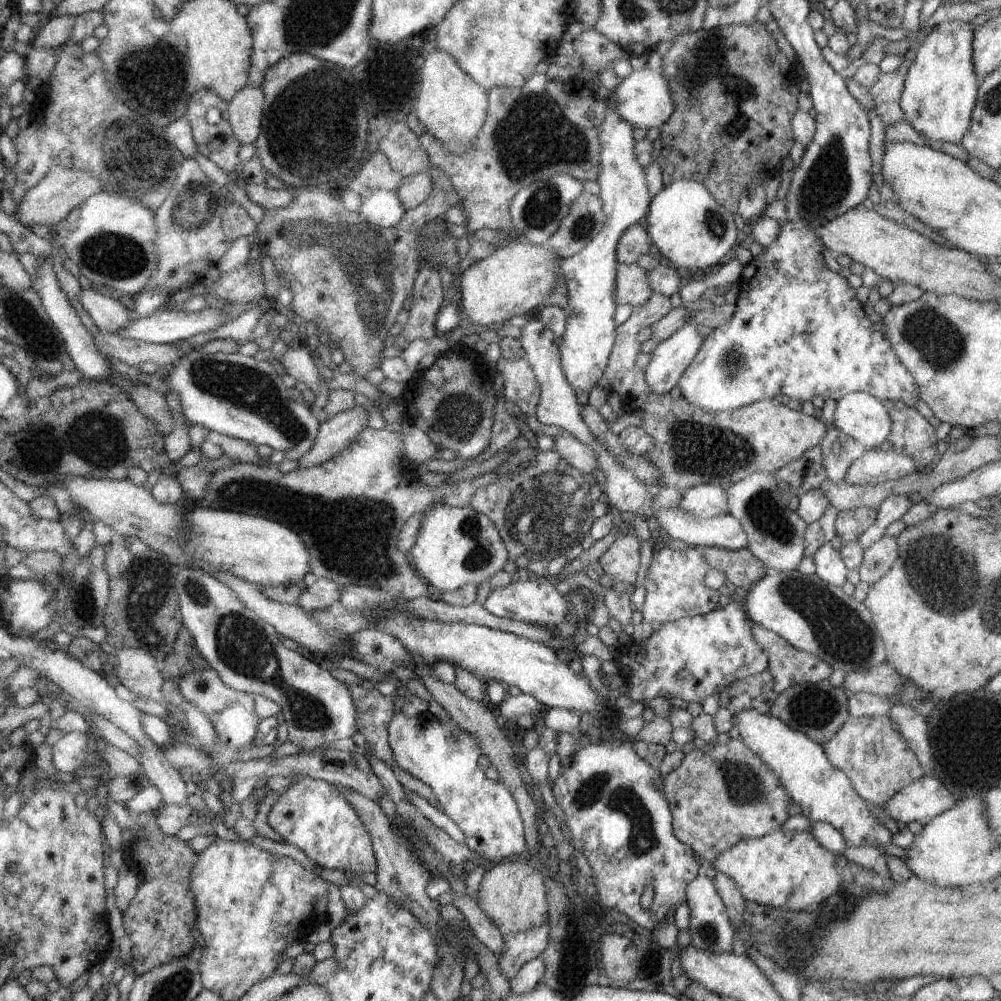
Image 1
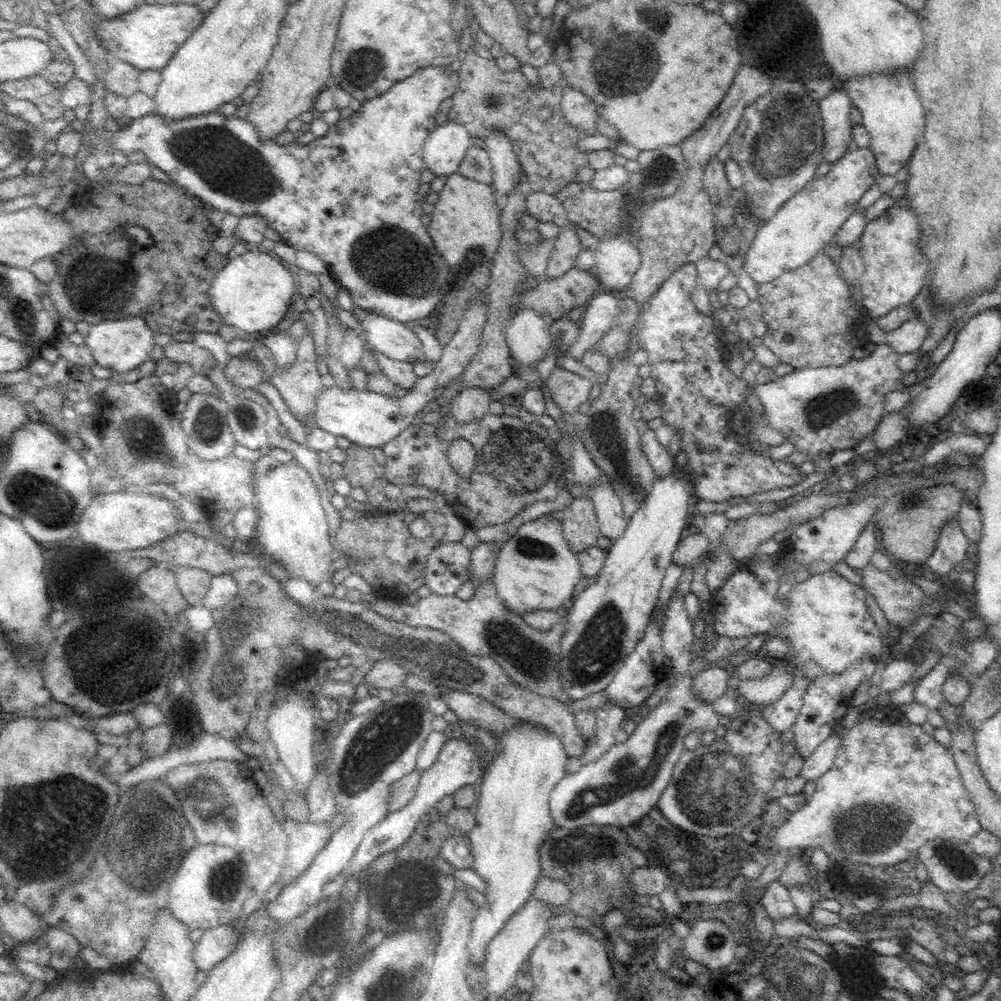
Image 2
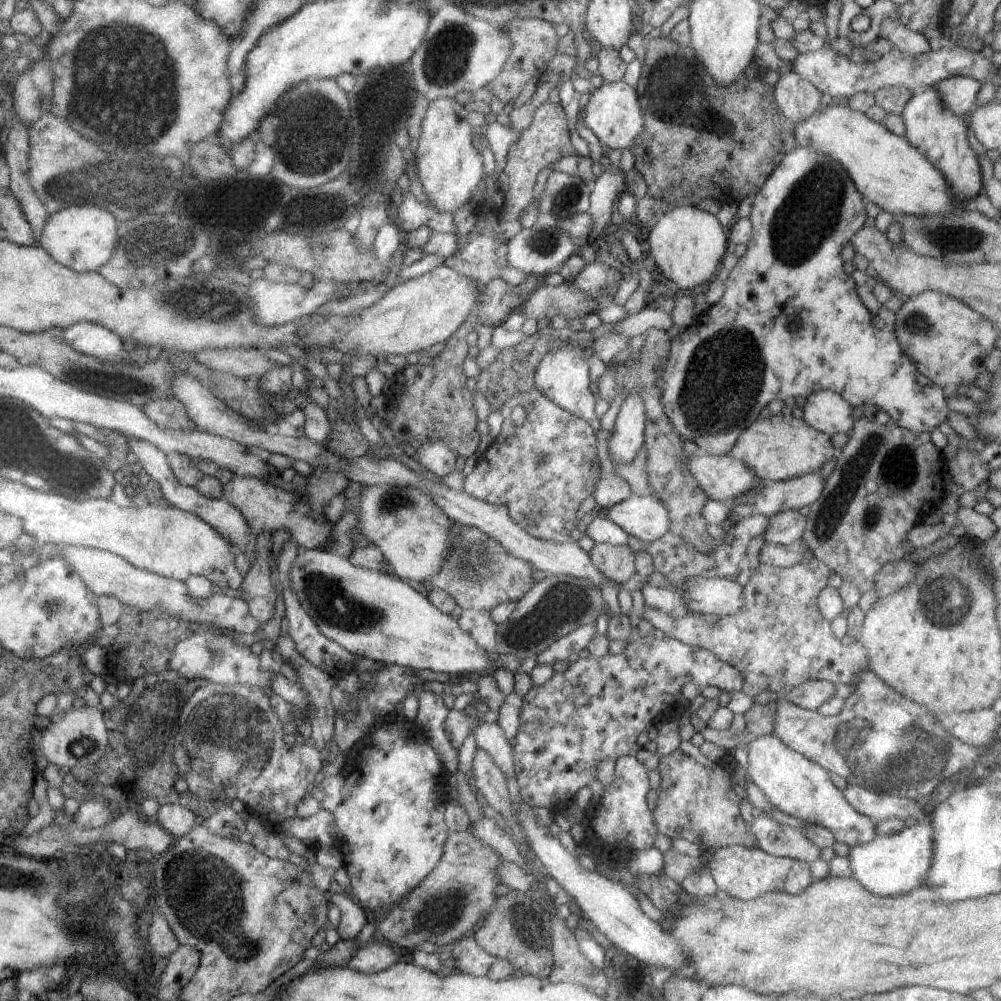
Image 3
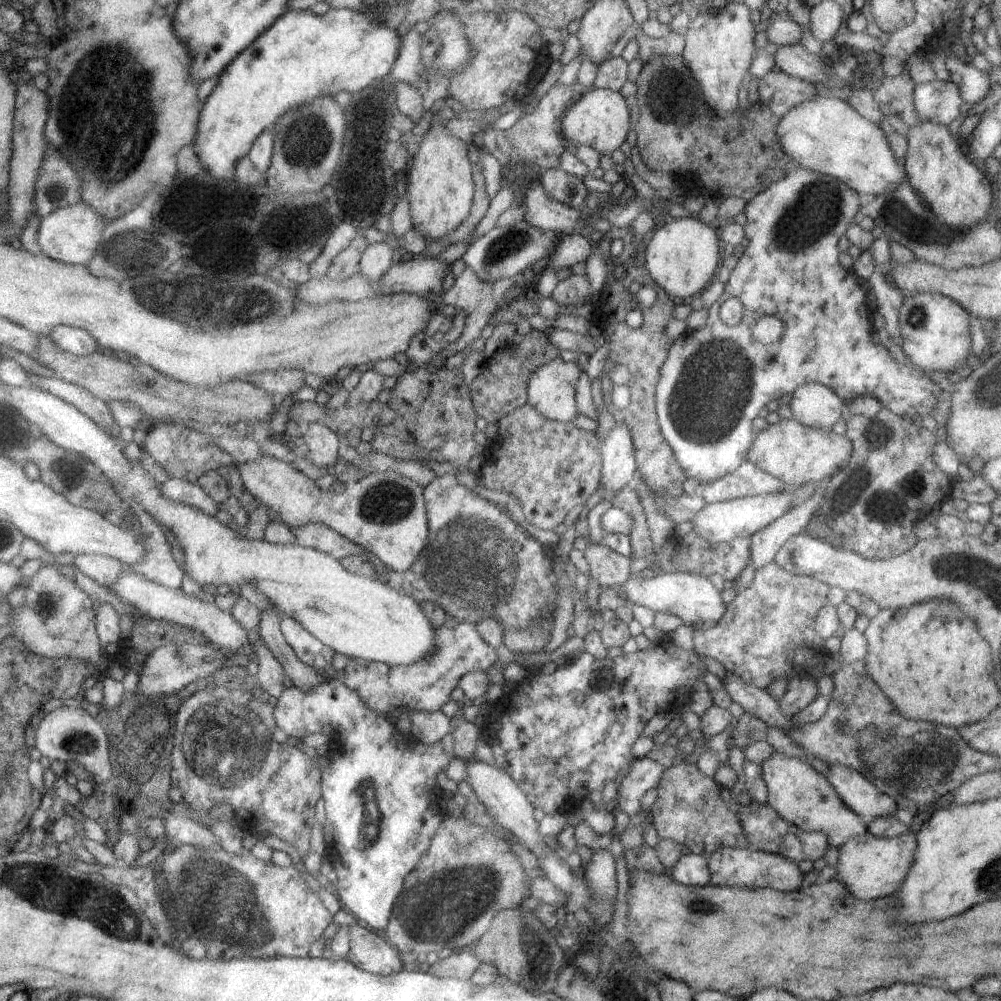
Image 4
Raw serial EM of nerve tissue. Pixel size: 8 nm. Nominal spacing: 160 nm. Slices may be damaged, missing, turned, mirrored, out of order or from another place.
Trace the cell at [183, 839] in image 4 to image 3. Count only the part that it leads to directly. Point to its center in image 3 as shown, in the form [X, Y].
[178, 821]

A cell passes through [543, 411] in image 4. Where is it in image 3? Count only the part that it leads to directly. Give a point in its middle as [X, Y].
[563, 375]

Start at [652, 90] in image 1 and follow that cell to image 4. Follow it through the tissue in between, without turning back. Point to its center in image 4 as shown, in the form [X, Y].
[600, 119]

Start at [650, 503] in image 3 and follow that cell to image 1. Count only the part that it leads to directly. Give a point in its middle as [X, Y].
[704, 501]

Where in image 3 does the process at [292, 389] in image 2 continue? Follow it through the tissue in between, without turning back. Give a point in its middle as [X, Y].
[547, 301]

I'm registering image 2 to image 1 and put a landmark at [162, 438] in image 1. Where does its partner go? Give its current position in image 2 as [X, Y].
[411, 833]

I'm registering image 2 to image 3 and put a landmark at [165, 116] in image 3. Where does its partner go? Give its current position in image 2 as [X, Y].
[91, 804]

